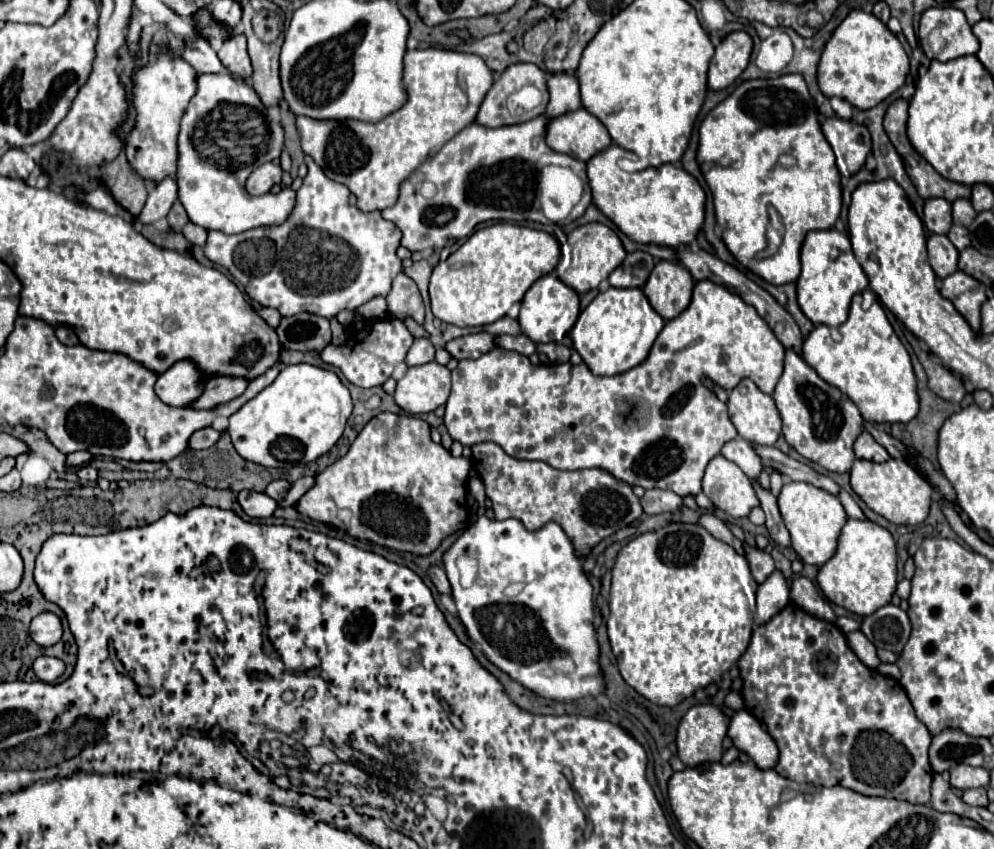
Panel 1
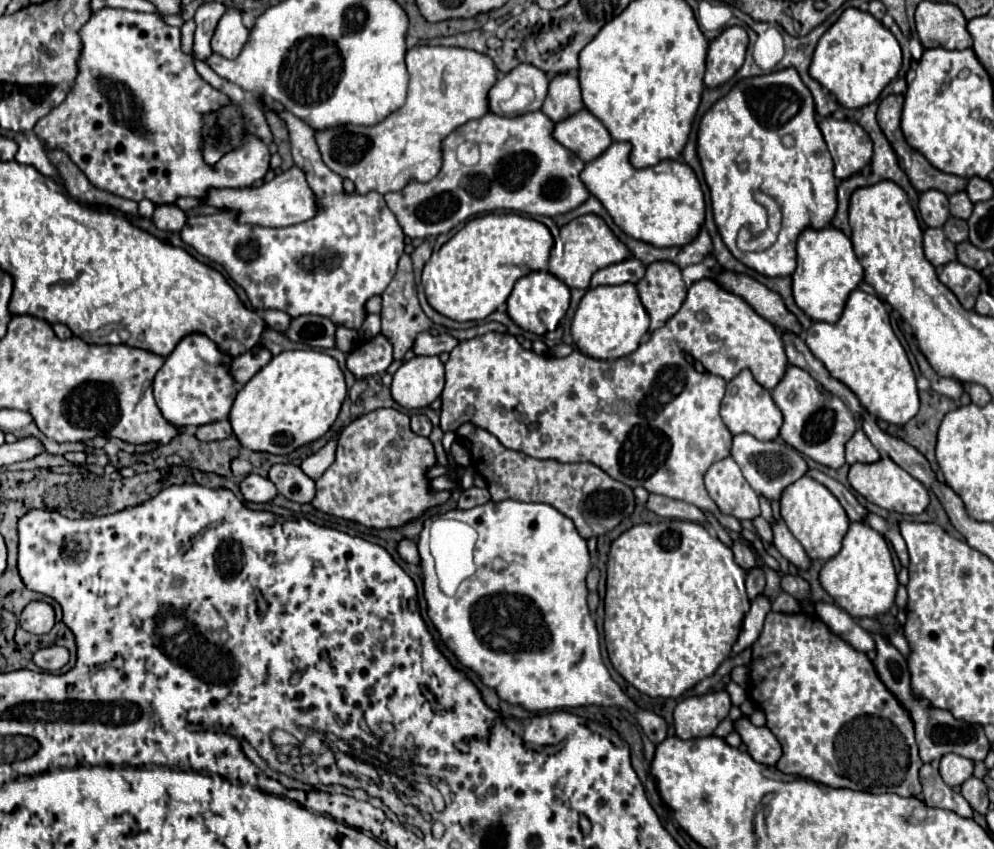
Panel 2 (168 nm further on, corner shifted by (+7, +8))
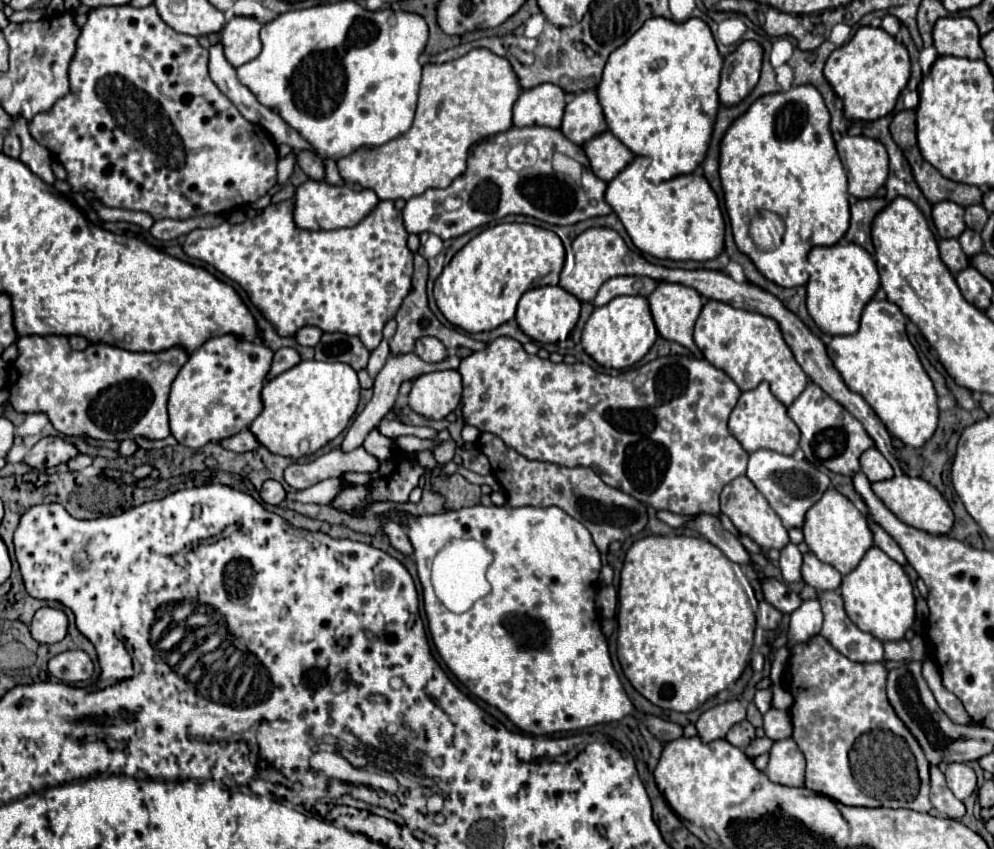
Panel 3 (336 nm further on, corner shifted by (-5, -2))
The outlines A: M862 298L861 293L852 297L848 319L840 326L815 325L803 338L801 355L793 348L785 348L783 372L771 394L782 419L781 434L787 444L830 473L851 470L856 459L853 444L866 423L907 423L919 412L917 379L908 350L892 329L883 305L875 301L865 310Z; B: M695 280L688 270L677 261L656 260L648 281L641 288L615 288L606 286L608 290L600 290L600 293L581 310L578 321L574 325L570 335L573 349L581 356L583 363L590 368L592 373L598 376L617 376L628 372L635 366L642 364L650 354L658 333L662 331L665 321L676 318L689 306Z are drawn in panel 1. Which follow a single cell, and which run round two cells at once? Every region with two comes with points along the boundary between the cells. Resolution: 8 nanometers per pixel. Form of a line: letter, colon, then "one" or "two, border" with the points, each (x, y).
A: two, border (801, 355), (822, 378), (837, 387), (855, 404), (866, 422)
B: two, border (641, 288), (647, 301), (665, 320)

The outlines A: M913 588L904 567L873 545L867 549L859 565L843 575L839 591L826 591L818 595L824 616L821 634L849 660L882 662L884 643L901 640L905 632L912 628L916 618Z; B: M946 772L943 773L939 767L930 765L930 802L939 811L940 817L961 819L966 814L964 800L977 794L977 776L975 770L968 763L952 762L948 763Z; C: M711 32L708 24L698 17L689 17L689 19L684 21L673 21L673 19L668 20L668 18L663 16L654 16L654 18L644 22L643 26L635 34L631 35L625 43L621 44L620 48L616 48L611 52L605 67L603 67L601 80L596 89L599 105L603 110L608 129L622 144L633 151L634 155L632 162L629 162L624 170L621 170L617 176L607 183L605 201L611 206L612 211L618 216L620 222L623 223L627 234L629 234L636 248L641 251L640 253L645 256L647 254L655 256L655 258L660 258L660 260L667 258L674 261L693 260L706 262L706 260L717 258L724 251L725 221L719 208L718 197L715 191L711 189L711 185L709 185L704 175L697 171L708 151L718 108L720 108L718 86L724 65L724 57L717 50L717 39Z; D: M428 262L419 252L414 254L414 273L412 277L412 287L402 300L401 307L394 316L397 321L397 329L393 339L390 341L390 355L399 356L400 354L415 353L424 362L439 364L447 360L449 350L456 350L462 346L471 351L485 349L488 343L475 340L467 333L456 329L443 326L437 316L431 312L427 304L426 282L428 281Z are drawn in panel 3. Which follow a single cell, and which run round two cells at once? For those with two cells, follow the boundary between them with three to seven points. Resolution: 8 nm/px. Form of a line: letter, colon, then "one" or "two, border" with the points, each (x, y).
A: two, border (839, 591), (846, 615), (861, 629), (868, 631), (883, 643)
B: two, border (944, 773), (946, 785), (963, 801)
C: two, border (634, 155), (643, 155), (647, 159), (648, 162), (644, 174), (653, 182), (697, 171)
D: two, border (449, 349), (436, 337), (424, 335), (414, 344), (414, 352)

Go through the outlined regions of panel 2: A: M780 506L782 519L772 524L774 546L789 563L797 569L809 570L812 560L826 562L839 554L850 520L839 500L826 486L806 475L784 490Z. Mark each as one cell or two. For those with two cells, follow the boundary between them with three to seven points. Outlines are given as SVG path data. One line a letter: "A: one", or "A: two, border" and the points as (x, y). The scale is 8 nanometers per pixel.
A: two, border (782, 519), (788, 531), (812, 559)

